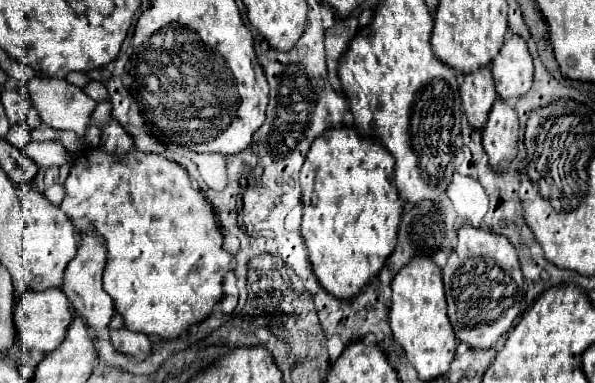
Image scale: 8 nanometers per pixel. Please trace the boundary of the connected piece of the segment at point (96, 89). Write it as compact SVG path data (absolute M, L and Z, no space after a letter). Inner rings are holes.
M89 82L85 88L83 88L83 92L87 94L87 96L91 96L93 100L107 100L107 90L105 90L105 86L101 84L101 82Z

